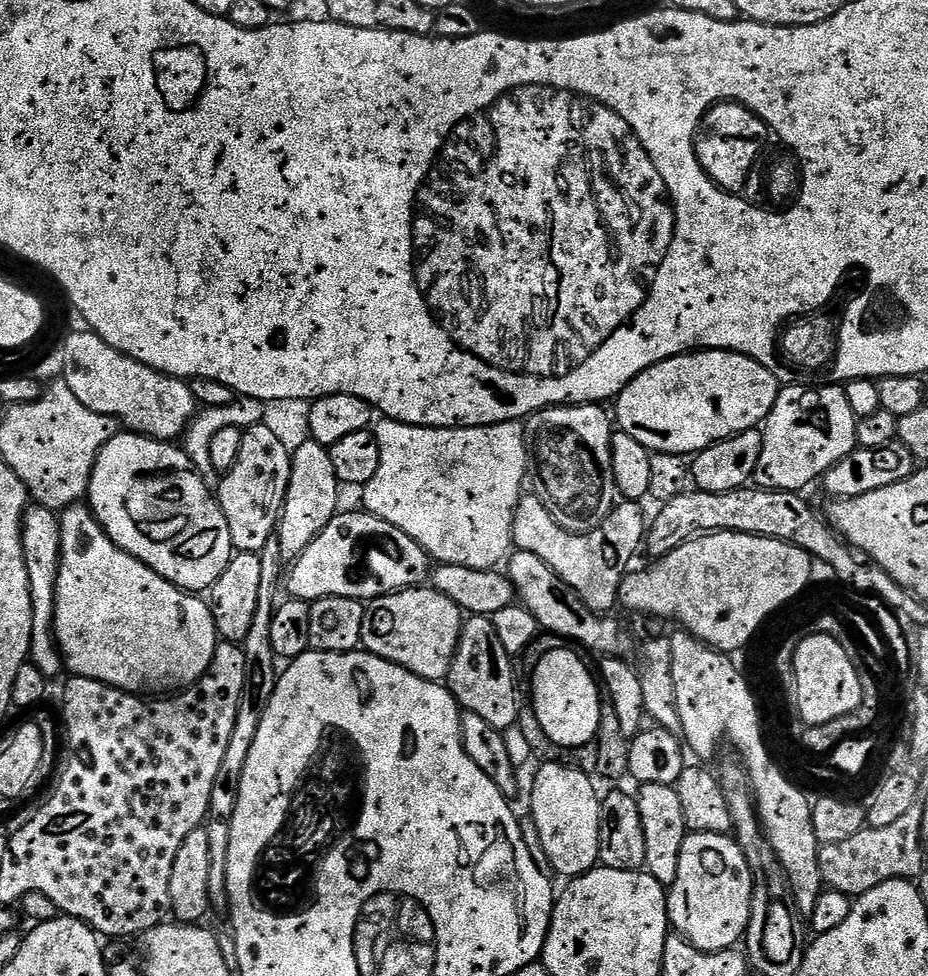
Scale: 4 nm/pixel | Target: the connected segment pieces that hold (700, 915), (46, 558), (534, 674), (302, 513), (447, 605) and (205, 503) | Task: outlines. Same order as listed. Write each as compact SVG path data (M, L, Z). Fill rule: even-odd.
M693 832L682 842L682 854L678 858L678 878L667 889L668 919L671 927L695 948L703 952L721 952L736 948L747 937L752 913L752 871L746 862L743 848L731 835L702 834Z
M33 503L24 509L24 522L20 529L26 574L30 578L30 602L34 610L34 626L32 627L32 645L28 651L28 660L42 670L42 674L55 678L59 672L65 671L64 656L56 643L56 627L54 626L54 606L56 605L56 583L60 573L60 518L53 508Z
M556 648L553 652L541 655L536 661L536 668L530 673L532 679L532 699L530 705L537 712L538 722L546 736L562 748L583 749L597 739L599 730L600 684L597 677L584 665L584 660L568 648Z
M309 439L292 453L292 473L288 483L288 496L284 500L284 510L278 525L280 548L289 561L296 561L318 538L322 530L336 515L340 504L342 485L334 474L334 462L330 462L330 454L325 445L317 440Z
M431 586L405 588L402 592L391 592L389 596L380 596L365 607L360 643L363 651L373 652L378 658L394 662L410 670L418 678L444 682L447 681L452 669L465 619L465 613L460 611L460 607L435 588Z
M121 430L114 438L110 438L110 442L106 442L106 446L98 454L86 500L92 511L96 513L96 521L104 528L105 534L122 550L126 550L131 556L153 568L159 576L166 578L177 588L182 588L189 594L204 594L211 589L212 583L222 574L222 570L226 570L226 566L234 555L234 549L230 542L230 526L226 526L226 518L220 509L219 499L214 495L213 489L212 492L208 489L208 483L209 481L196 471L183 447L163 440L151 440L150 437L140 436L137 432Z

